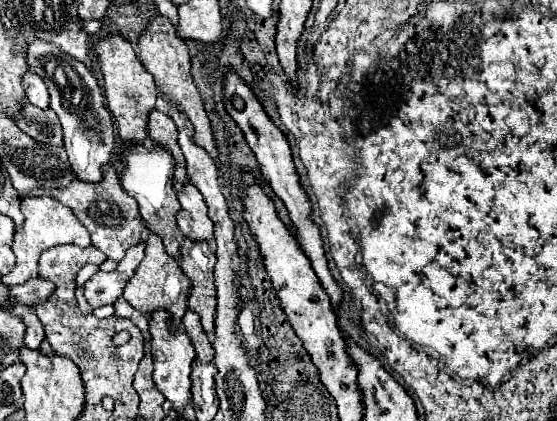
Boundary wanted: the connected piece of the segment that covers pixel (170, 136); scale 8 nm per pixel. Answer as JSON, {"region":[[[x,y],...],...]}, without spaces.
{"region":[[[152,110],[148,116],[148,136],[162,144],[166,150],[170,150],[170,154],[174,156],[176,162],[176,170],[174,170],[174,190],[180,192],[184,182],[188,182],[186,176],[186,164],[184,164],[184,156],[182,150],[178,146],[178,132],[176,132],[176,124],[168,114],[162,114],[160,110]]]}

